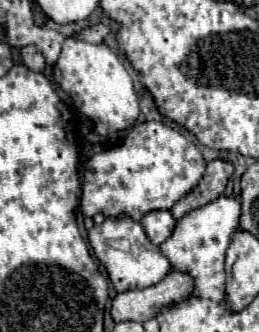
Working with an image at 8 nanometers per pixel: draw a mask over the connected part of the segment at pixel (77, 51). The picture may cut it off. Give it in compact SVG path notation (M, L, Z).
M73 32L65 42L61 56L53 70L55 82L69 92L73 104L81 114L85 114L93 124L97 134L113 134L131 128L139 116L139 98L133 88L129 72L123 68L119 56L107 44L85 44L77 32Z

